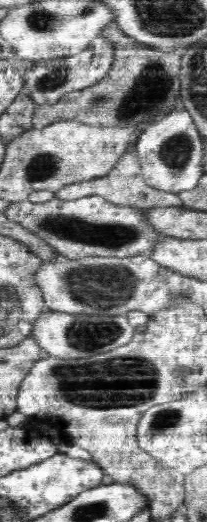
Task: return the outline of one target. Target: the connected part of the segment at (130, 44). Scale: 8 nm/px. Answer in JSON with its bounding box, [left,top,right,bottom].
[32,27,185,129]

